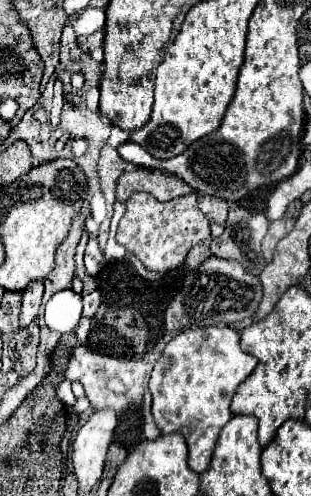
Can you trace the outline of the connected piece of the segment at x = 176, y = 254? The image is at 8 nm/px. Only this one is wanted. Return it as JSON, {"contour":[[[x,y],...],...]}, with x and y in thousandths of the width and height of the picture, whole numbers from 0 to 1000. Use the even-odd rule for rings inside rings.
{"contour":[[[431,391],[405,407],[405,415],[412,423],[379,452],[373,484],[412,508],[424,508],[476,544],[572,540],[579,532],[592,532],[598,512],[617,496],[675,480],[675,444],[643,427],[630,391],[624,399],[566,399],[547,407],[469,399],[469,391]]]}

